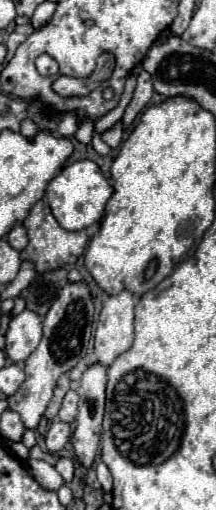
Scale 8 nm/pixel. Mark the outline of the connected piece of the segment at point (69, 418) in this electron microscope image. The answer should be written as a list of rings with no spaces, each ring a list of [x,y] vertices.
[[[67,391],[67,395],[63,397],[63,405],[61,405],[61,411],[59,411],[59,419],[65,421],[65,423],[73,423],[75,417],[77,417],[77,393],[75,391]]]

